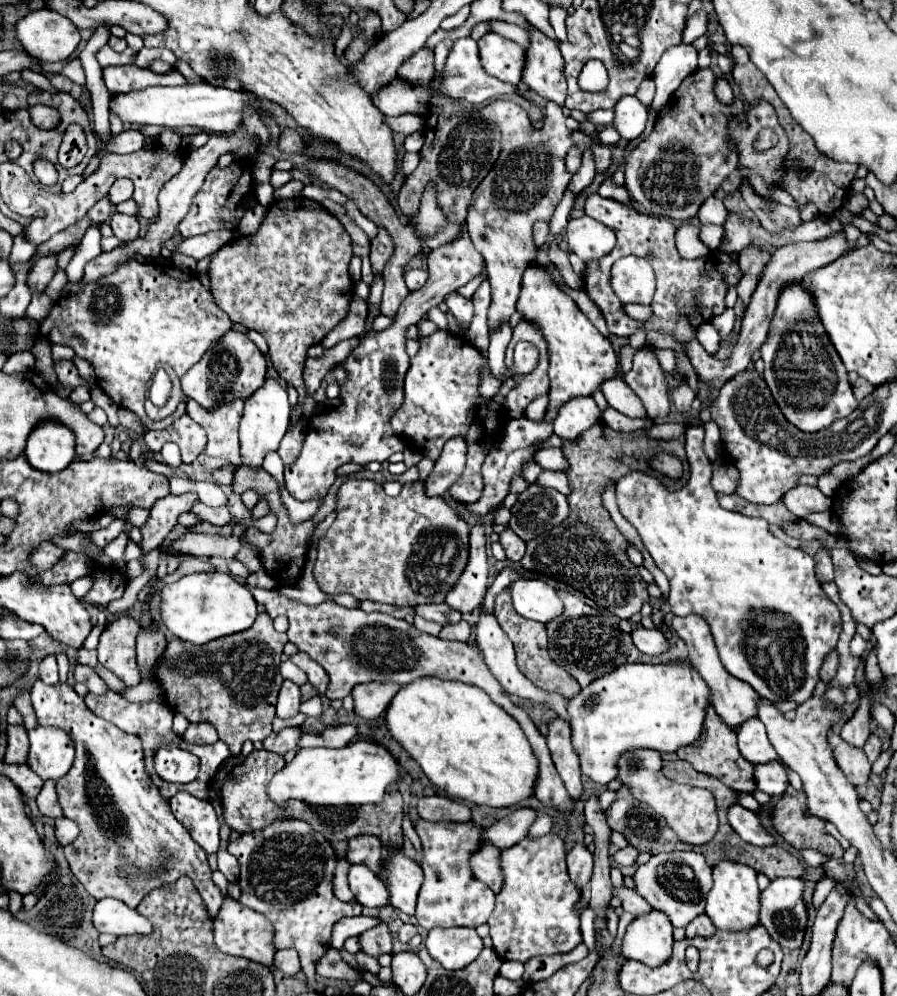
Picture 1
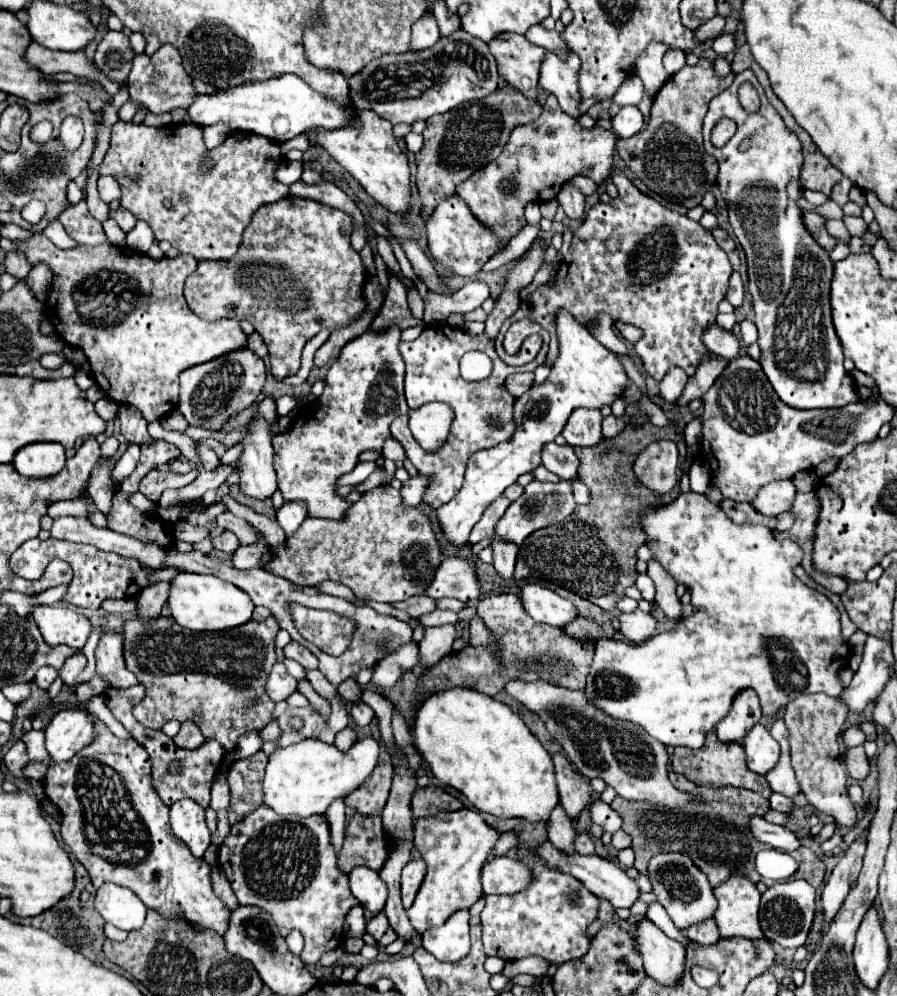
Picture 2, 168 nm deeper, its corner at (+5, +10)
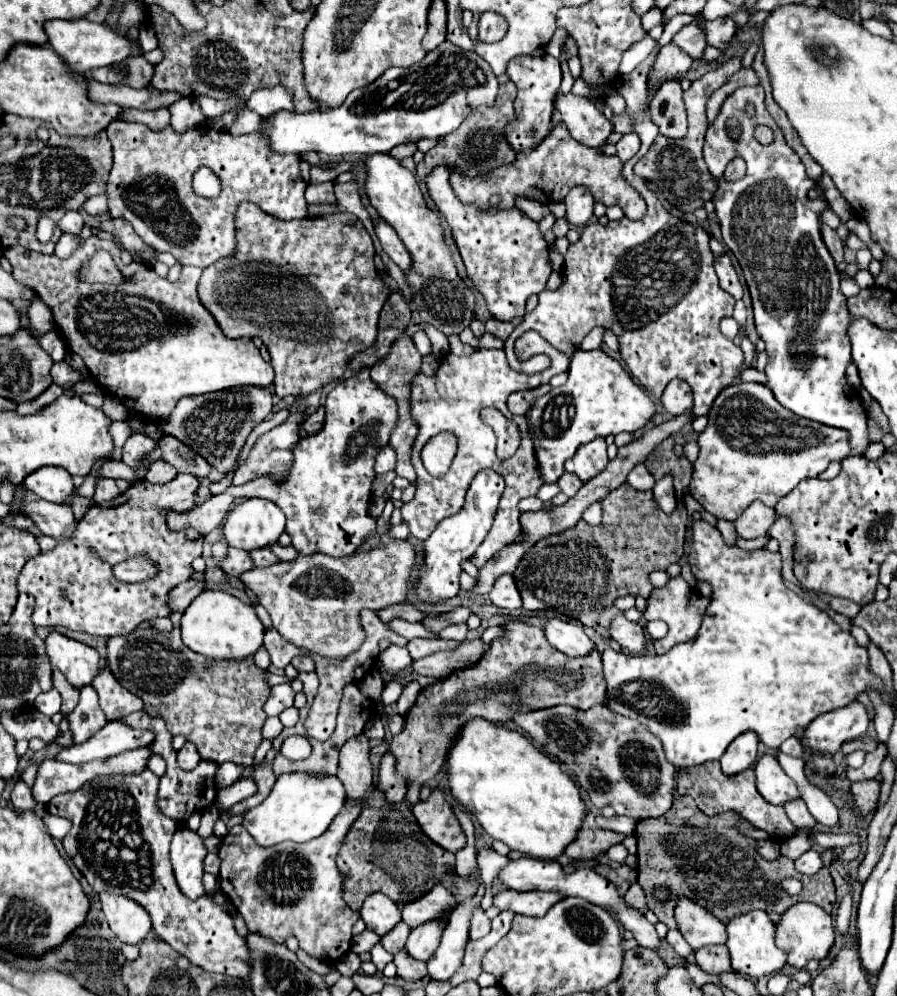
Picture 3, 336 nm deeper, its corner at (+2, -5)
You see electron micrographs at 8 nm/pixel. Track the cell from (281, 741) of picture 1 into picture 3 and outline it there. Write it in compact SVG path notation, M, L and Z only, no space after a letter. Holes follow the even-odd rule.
M225 762L217 768L217 788L227 788L233 782L237 782L237 778L241 776L243 768L233 764L233 762Z

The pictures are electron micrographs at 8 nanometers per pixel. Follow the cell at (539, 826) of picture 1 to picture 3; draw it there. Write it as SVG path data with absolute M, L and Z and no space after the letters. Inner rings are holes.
M469 898L465 904L459 904L447 922L441 942L435 954L427 962L427 972L431 980L449 980L453 972L461 966L465 944L469 940L469 920L473 914L473 900Z

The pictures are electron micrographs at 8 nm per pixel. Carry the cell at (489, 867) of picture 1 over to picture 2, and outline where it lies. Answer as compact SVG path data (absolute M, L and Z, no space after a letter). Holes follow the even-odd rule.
M506 855L494 857L490 863L482 867L482 885L484 893L518 893L530 881L530 871L520 863Z

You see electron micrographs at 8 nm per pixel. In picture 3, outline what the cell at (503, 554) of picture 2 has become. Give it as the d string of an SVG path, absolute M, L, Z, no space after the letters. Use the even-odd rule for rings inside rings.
M503 574L491 588L489 592L489 600L497 606L497 608L505 608L505 610L517 610L521 608L521 596L515 588L515 580L511 574Z

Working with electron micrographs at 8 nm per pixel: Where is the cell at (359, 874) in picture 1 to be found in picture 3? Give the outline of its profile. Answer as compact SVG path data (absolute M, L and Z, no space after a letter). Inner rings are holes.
M381 892L367 896L359 914L365 920L367 928L373 930L377 936L385 936L385 932L391 932L397 922L401 922L399 906Z

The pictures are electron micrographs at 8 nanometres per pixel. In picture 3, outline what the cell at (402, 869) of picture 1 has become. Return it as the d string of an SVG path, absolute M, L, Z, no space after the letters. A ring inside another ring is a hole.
M437 884L429 894L419 898L417 902L401 906L403 922L407 922L411 928L417 928L431 920L445 922L455 908L457 908L457 902L443 884Z

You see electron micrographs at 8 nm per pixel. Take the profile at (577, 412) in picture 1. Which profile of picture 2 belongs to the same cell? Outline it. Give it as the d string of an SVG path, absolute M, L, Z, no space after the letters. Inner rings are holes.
M574 409L562 429L562 437L572 447L594 447L602 439L602 413L598 409Z

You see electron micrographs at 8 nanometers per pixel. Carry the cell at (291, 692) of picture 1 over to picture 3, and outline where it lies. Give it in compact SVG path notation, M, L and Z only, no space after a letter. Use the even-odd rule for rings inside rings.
M291 684L273 686L271 688L271 694L269 694L267 702L265 702L267 716L279 716L285 708L293 706L293 698L295 698L295 692L293 692Z

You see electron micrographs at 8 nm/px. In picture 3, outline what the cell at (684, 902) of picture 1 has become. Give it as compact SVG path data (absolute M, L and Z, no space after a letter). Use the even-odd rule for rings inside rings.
M681 898L675 908L675 918L683 938L689 942L693 950L711 946L711 944L725 944L725 924L711 916L701 906L693 904L691 900Z

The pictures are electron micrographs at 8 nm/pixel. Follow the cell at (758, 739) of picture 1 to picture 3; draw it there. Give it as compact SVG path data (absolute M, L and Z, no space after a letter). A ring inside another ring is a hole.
M761 756L755 764L755 776L757 790L769 804L783 806L789 800L801 798L797 784L783 772L775 756Z

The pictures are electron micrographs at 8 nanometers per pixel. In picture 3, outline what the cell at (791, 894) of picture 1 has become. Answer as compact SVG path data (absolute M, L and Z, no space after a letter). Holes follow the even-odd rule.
M799 902L781 914L781 922L777 924L777 946L787 952L789 964L795 968L805 968L809 960L823 960L827 958L831 946L835 942L835 928L833 918L825 914L821 908L809 902Z

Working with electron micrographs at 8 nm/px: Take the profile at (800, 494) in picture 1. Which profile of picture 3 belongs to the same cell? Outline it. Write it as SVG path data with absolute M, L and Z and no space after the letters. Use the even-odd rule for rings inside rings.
M753 502L733 524L735 524L735 532L739 538L757 538L757 536L765 536L769 526L775 522L775 510L767 508L761 502Z

